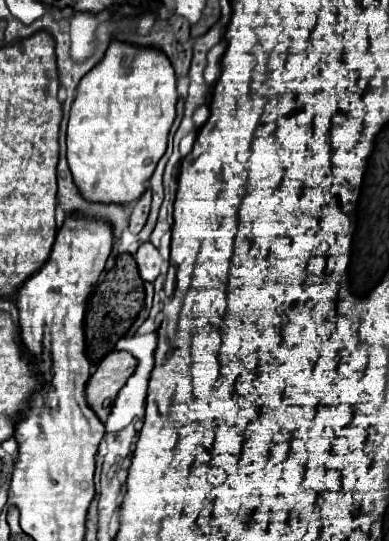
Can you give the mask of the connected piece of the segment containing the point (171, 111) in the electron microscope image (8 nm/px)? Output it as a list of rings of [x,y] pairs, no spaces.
[[[113,40],[111,46],[107,48],[107,54],[103,56],[103,62],[99,62],[99,66],[95,66],[89,74],[83,76],[83,80],[79,82],[77,88],[77,98],[71,106],[71,116],[69,116],[69,126],[67,126],[67,162],[69,162],[69,170],[73,174],[73,182],[75,186],[79,186],[79,194],[89,200],[89,202],[99,202],[99,204],[119,204],[123,208],[129,208],[135,200],[141,198],[141,194],[145,192],[145,184],[149,182],[157,162],[161,160],[161,156],[167,150],[167,136],[169,136],[169,128],[173,126],[175,120],[175,104],[177,104],[177,82],[175,82],[175,74],[171,70],[171,62],[167,62],[167,58],[163,58],[163,54],[159,54],[157,50],[151,48],[137,48],[137,46],[129,46],[123,42]]]

